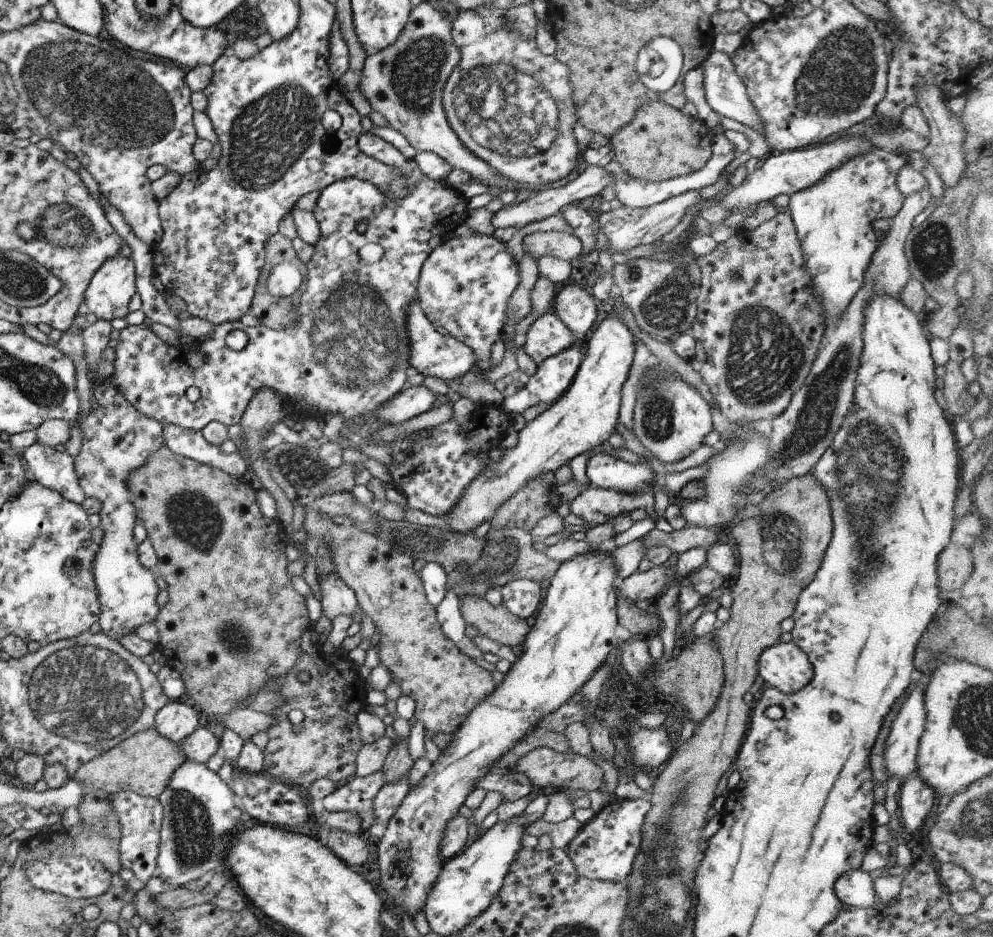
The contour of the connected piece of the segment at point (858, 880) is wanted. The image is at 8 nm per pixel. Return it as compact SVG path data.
M847 870L841 874L833 884L833 892L843 905L855 908L869 908L877 900L873 880L861 870Z

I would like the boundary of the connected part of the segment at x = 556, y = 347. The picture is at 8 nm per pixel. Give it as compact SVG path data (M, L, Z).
M551 310L539 317L529 326L523 351L529 359L539 365L543 360L554 356L578 339Z

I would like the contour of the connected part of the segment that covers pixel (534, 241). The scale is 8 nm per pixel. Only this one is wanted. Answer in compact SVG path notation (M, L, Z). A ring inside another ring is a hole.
M533 232L523 237L521 247L525 254L536 260L541 256L551 256L569 262L582 252L581 242L567 232Z

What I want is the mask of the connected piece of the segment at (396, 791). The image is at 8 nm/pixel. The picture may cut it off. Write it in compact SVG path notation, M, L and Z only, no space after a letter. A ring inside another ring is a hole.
M407 777L385 784L372 800L371 810L373 812L371 814L375 816L373 824L387 824L391 820L391 816L395 814L395 810L399 808L399 804L403 802L408 789Z

